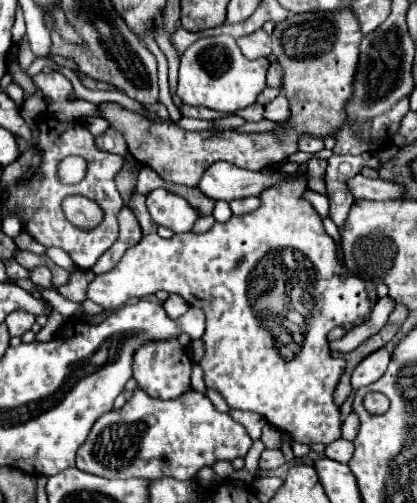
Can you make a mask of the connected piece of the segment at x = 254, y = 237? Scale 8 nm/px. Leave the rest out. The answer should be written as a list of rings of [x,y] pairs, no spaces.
[[[301,175],[297,179],[289,179],[289,181],[281,181],[269,189],[265,189],[261,193],[261,205],[259,209],[255,209],[249,215],[243,217],[231,217],[227,223],[215,223],[211,231],[203,233],[203,235],[193,235],[193,233],[181,233],[175,235],[173,239],[163,239],[157,233],[153,235],[143,235],[143,239],[133,245],[131,249],[127,249],[127,253],[123,255],[123,259],[119,261],[119,265],[115,269],[111,269],[109,273],[97,275],[89,287],[87,287],[87,297],[101,305],[105,311],[115,311],[117,307],[121,307],[123,303],[127,303],[129,299],[141,299],[147,297],[151,293],[157,293],[159,289],[165,289],[167,293],[179,293],[189,305],[193,303],[195,307],[203,309],[207,315],[207,329],[203,333],[203,343],[205,343],[205,355],[201,359],[201,367],[205,371],[205,385],[221,391],[221,395],[225,397],[225,401],[229,403],[229,407],[233,409],[243,409],[243,411],[253,411],[263,415],[263,419],[267,419],[269,423],[273,423],[277,429],[289,433],[295,437],[297,443],[323,443],[329,445],[331,441],[341,437],[341,421],[339,421],[339,407],[333,405],[333,389],[345,369],[345,361],[343,359],[333,359],[331,357],[331,349],[329,349],[329,331],[333,329],[333,325],[329,325],[329,317],[325,317],[321,313],[321,309],[317,309],[317,285],[321,285],[321,281],[329,281],[329,277],[333,277],[333,273],[341,273],[343,265],[339,265],[337,255],[335,255],[335,243],[333,239],[323,231],[323,223],[321,217],[317,215],[317,211],[311,207],[309,201],[303,199],[303,193],[307,191],[307,183],[305,179],[301,179]]]

